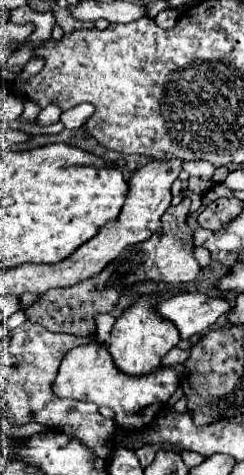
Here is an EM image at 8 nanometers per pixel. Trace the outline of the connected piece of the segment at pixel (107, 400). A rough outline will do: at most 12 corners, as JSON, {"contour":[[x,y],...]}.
{"contour":[[101,344],[65,354],[53,392],[115,410],[123,432],[157,420],[173,368],[131,376]]}

